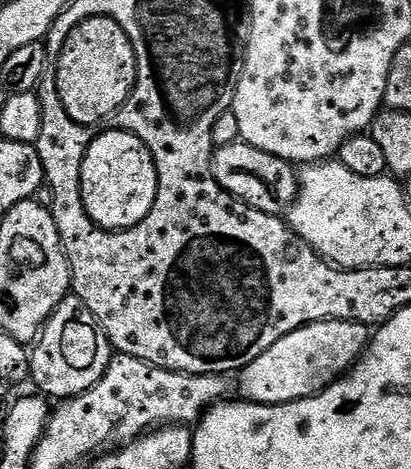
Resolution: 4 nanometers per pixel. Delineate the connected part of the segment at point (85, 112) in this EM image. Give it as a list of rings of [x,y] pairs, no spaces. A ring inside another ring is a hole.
[[[93,17],[76,26],[68,35],[61,53],[57,54],[56,69],[57,65],[58,101],[62,104],[61,112],[78,125],[94,127],[97,121],[102,121],[105,117],[113,118],[122,106],[135,96],[138,85],[138,56],[124,27],[120,27],[120,23],[116,23],[110,17]]]

